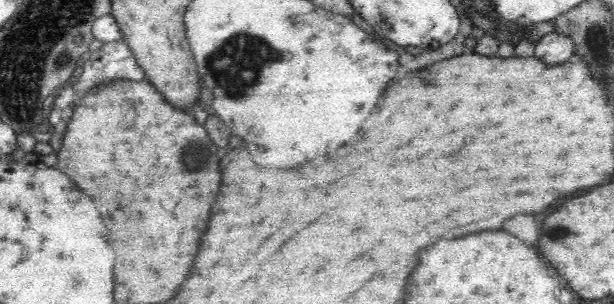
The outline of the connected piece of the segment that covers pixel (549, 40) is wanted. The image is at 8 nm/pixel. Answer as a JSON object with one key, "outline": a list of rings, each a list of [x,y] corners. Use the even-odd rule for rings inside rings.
{"outline":[[[554,31],[547,33],[536,42],[535,51],[544,63],[554,65],[554,63],[568,61],[577,49],[572,37]]]}

